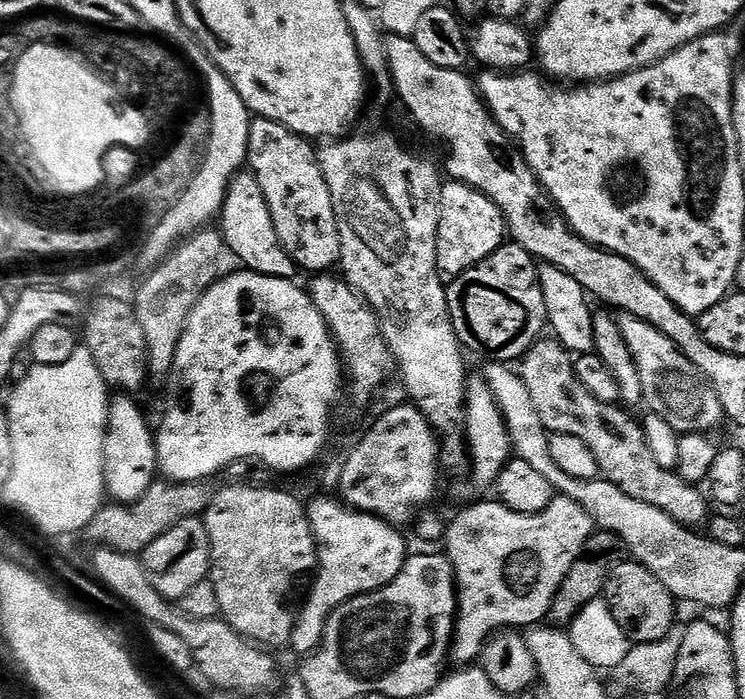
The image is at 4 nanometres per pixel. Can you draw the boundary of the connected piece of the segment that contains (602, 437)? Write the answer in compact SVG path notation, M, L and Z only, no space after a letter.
M541 338L532 344L530 350L526 350L526 354L520 357L514 371L522 378L530 399L534 401L534 410L538 410L538 418L542 418L542 426L546 426L548 433L554 436L570 434L573 438L579 438L586 446L590 446L590 451L593 452L594 459L598 462L600 476L614 482L614 486L618 486L622 494L630 494L630 498L638 498L638 502L658 506L658 510L670 514L670 518L674 518L685 528L699 529L709 519L709 497L697 485L685 482L675 470L663 468L658 466L658 462L654 462L654 454L650 454L650 446L646 446L641 421L631 420L627 416L629 413L623 407L598 402L598 398L594 398L586 390L586 386L578 382L573 353L567 352L555 338Z

